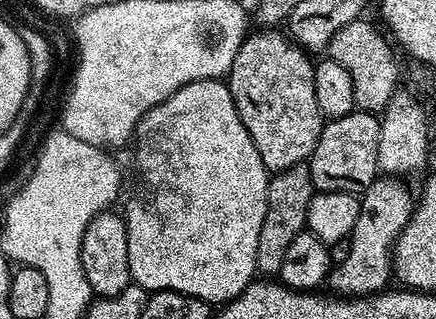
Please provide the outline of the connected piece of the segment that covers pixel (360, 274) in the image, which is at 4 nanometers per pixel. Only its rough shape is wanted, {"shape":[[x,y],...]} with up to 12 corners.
{"shape":[[398,177],[361,192],[348,257],[325,286],[375,294],[392,279],[392,252],[416,206]]}

